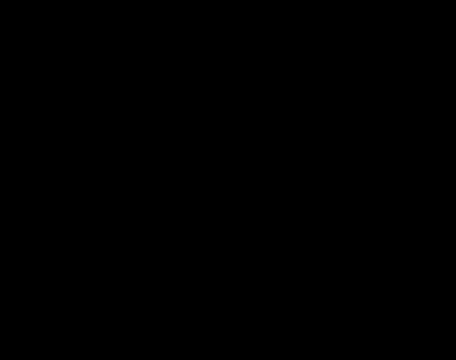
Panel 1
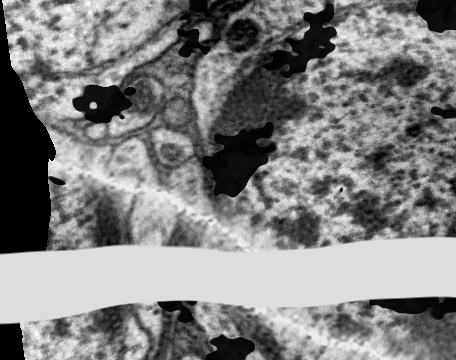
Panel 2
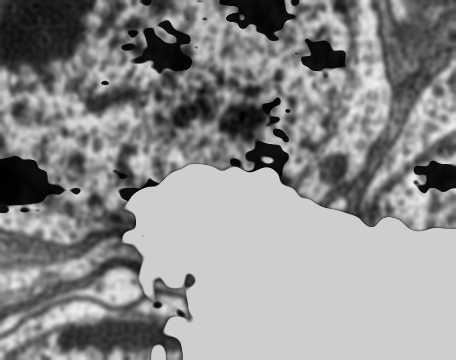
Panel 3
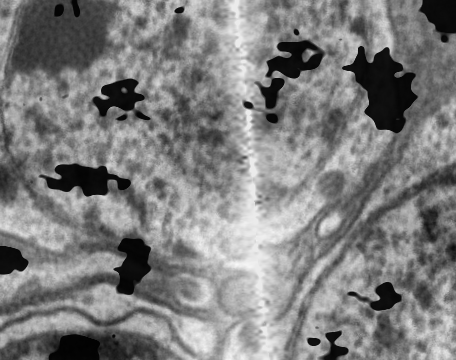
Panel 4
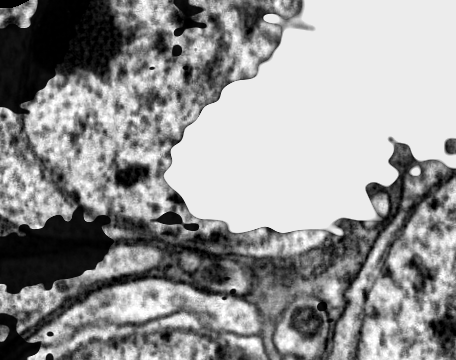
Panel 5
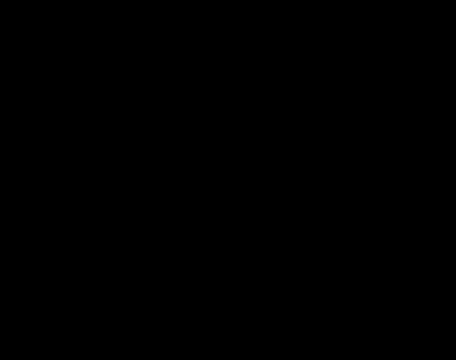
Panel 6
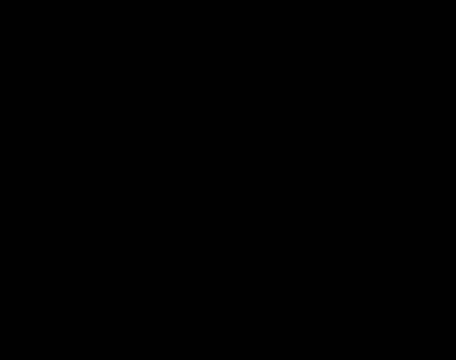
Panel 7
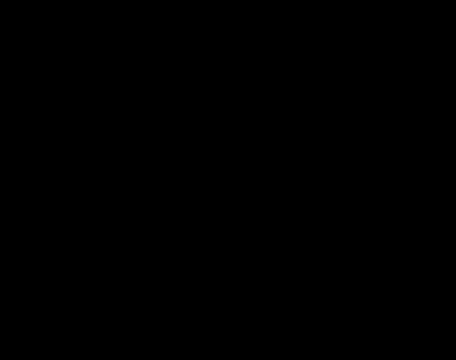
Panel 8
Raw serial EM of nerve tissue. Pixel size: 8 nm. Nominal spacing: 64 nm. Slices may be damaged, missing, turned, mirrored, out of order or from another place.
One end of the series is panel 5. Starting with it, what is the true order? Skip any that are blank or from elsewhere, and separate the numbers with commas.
5, 4, 3, 2

